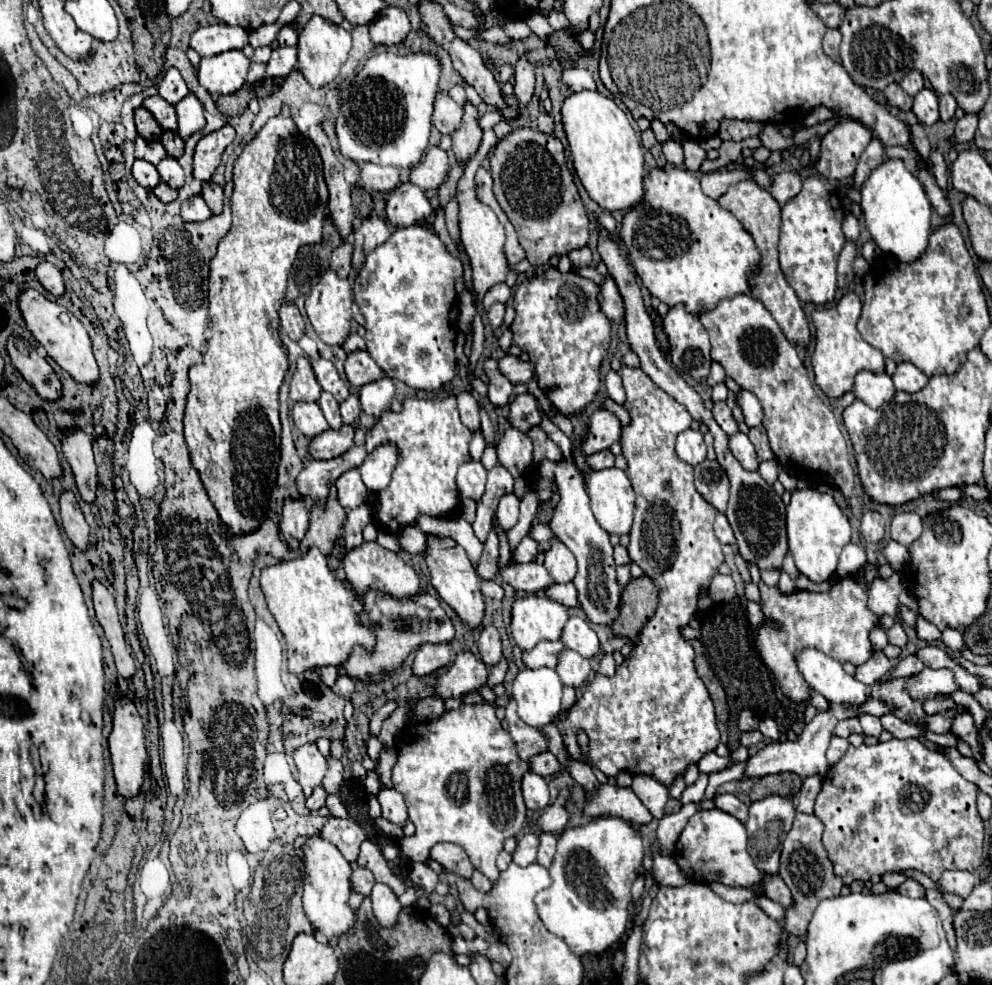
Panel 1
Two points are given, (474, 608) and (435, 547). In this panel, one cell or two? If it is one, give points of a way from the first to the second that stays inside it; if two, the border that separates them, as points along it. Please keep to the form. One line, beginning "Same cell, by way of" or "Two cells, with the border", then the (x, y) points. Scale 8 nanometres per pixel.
Same cell, by way of (456, 577)

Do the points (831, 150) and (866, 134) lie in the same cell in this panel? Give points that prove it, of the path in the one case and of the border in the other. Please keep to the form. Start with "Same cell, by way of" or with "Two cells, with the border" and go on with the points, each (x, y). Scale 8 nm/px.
Same cell, by way of (837, 150)

